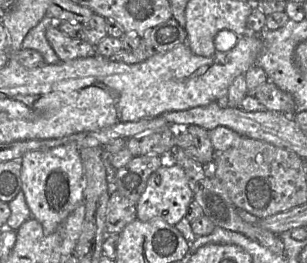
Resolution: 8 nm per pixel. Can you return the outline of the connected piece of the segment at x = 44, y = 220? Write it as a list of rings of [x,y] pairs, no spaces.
[[[63,145],[49,150],[29,151],[21,157],[21,165],[21,190],[24,192],[31,216],[41,223],[45,234],[51,234],[84,202],[84,170],[80,150],[76,146]]]

